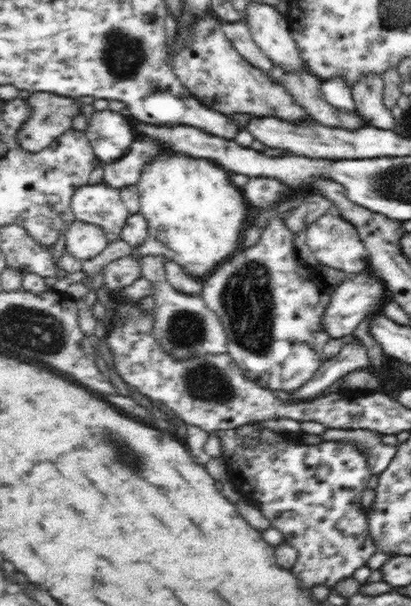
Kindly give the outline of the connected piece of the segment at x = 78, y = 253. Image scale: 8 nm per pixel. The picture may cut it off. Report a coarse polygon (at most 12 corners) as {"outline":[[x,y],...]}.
{"outline":[[74,220],[65,231],[66,251],[92,259],[107,245],[96,224]]}

